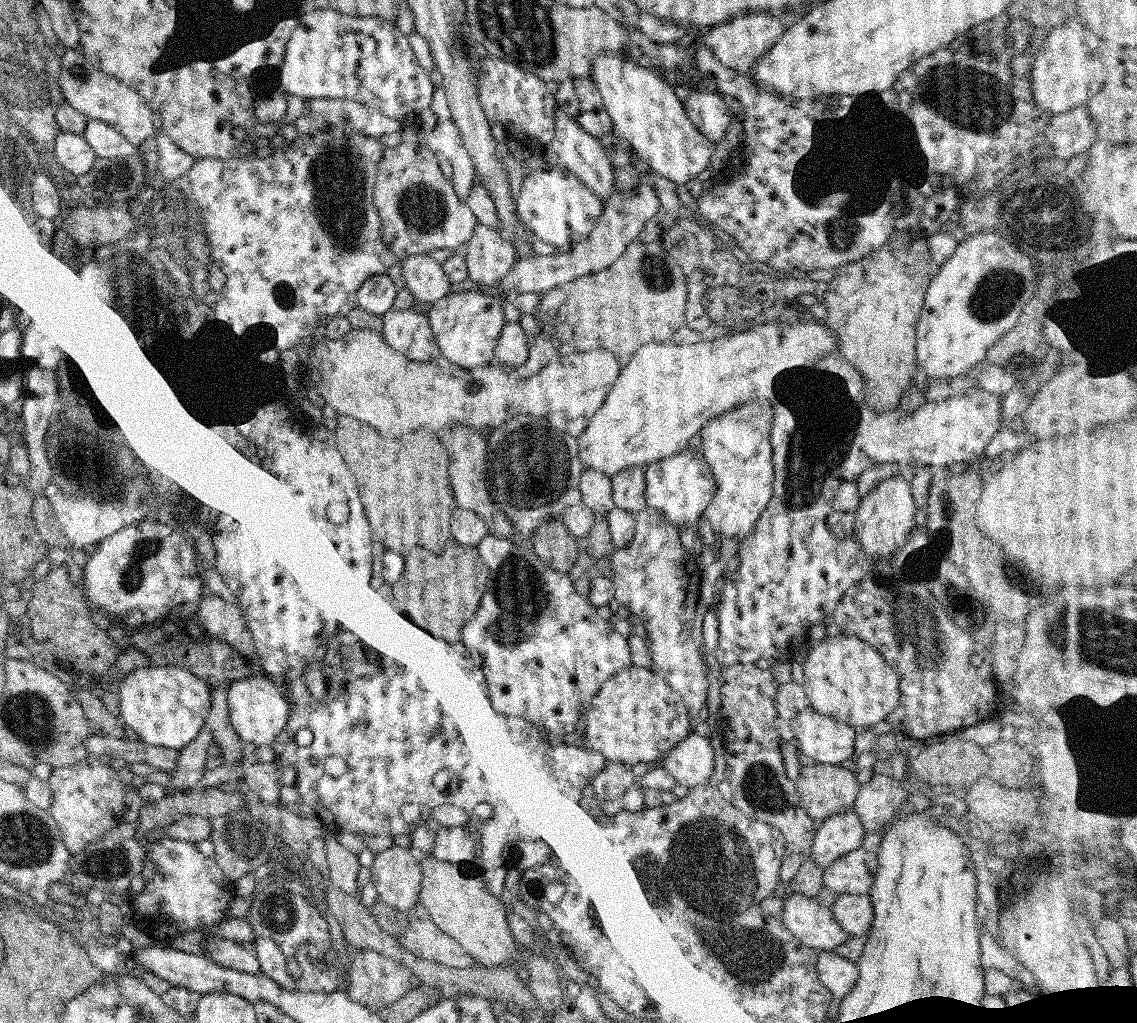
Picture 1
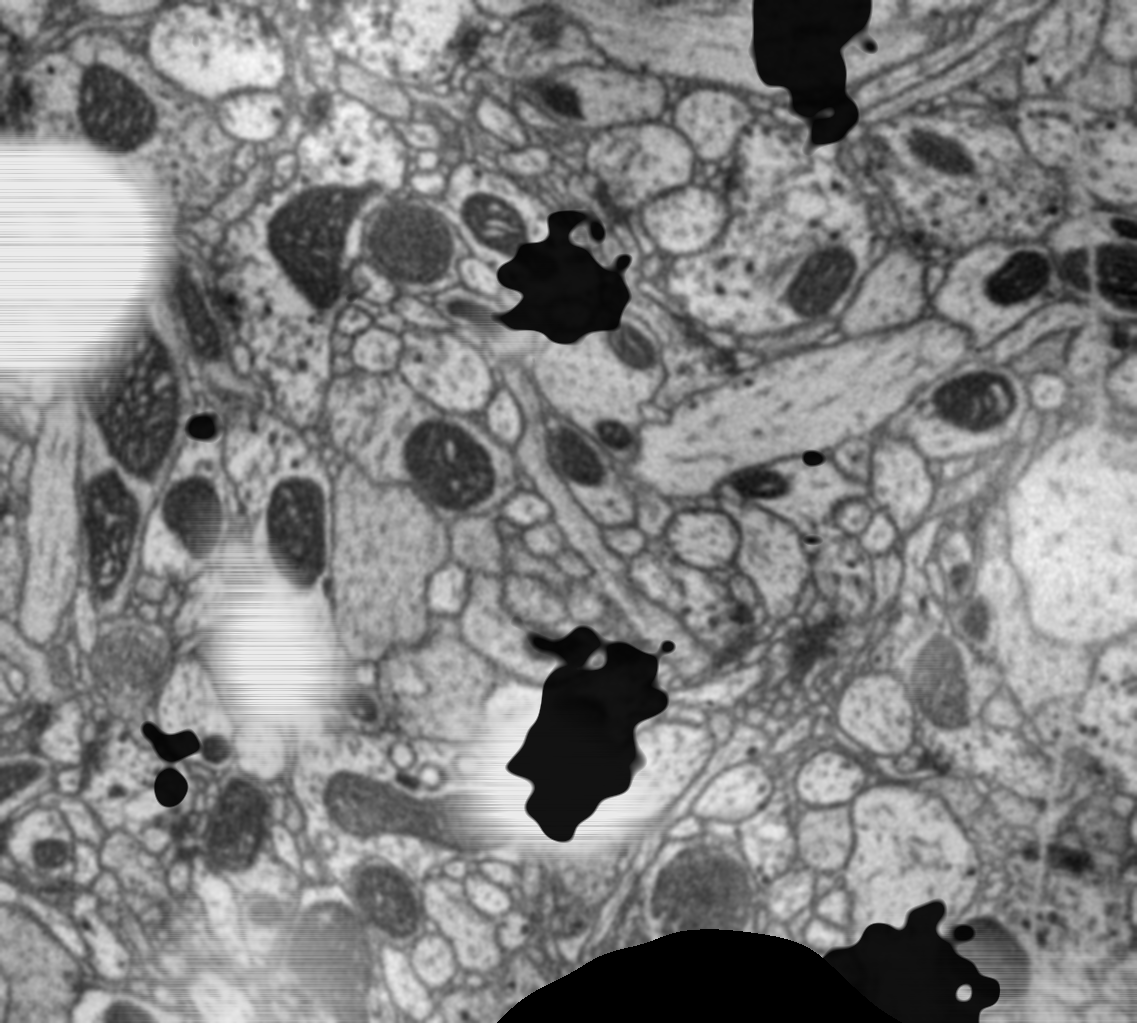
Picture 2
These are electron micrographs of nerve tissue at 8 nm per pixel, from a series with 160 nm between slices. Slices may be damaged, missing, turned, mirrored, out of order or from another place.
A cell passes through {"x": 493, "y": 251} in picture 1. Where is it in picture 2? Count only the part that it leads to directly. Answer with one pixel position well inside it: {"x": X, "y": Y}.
{"x": 476, "y": 274}

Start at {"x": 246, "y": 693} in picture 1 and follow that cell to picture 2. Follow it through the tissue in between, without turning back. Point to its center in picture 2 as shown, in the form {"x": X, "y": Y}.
{"x": 260, "y": 750}

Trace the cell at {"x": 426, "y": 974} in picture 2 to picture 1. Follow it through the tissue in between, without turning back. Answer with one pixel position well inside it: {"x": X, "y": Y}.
{"x": 396, "y": 875}

